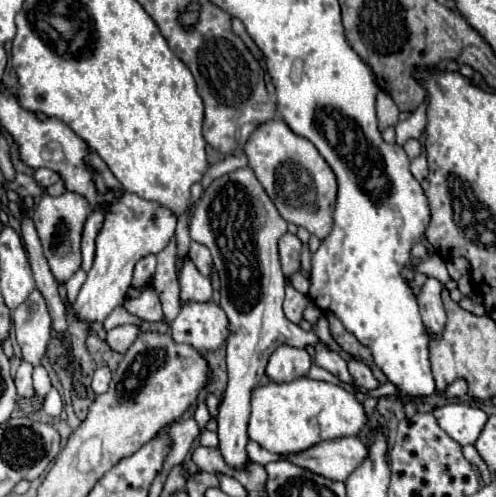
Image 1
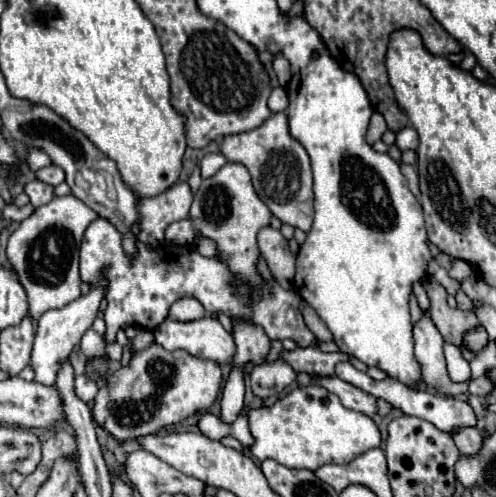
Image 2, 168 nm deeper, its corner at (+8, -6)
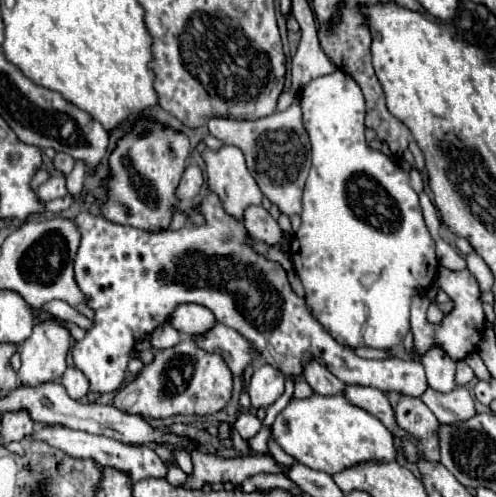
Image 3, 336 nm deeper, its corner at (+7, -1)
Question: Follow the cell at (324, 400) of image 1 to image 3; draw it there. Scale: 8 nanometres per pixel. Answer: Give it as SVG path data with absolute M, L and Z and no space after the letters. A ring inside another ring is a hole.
M343 395L291 399L273 423L275 441L303 465L335 475L357 463L395 461L397 447L389 429L371 413L351 405Z

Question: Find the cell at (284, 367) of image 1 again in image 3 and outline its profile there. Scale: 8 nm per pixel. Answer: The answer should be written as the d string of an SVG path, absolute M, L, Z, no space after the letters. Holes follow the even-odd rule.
M263 363L253 371L251 383L249 383L249 397L253 409L265 409L275 403L277 397L283 395L285 389L285 377L281 371L271 367L269 363Z

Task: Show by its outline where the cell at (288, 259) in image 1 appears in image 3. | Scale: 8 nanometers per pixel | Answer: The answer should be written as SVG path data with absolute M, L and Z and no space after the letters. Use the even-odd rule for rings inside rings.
M261 205L247 207L245 215L243 215L243 223L245 223L249 237L253 237L255 241L263 241L267 245L279 245L281 243L283 233L281 233L277 221Z

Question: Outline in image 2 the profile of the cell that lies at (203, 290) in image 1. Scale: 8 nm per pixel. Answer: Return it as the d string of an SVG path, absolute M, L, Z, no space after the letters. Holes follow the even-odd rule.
M184 296L180 300L176 300L170 308L170 314L168 318L172 320L178 320L178 322L188 322L188 320L198 320L198 318L204 318L206 316L206 310L204 306L192 298L192 296Z

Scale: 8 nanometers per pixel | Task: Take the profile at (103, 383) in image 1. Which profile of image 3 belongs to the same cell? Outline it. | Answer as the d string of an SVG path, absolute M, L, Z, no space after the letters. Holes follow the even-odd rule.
M67 367L67 371L61 377L61 383L67 389L69 397L75 399L75 401L79 401L81 397L85 397L89 393L87 377L79 369L75 369L75 367Z

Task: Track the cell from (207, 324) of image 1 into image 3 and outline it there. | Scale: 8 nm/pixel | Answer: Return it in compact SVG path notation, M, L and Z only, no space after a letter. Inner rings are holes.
M217 323L211 331L207 331L201 337L193 339L201 349L211 351L211 353L219 353L225 363L229 365L229 369L233 371L233 375L243 375L243 371L255 363L255 349L253 345L235 329L225 327L221 323Z

